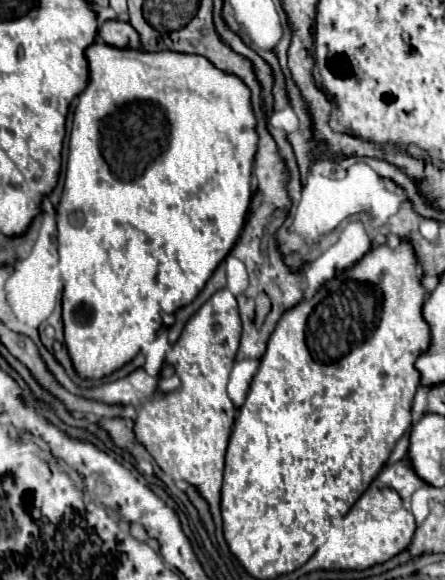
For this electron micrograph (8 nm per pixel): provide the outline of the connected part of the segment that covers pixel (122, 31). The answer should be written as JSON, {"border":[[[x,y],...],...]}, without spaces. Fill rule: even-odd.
{"border":[[[110,20],[104,22],[98,30],[98,36],[116,48],[140,48],[140,34],[136,34],[136,30],[132,30],[130,22],[122,22],[122,20]]]}

